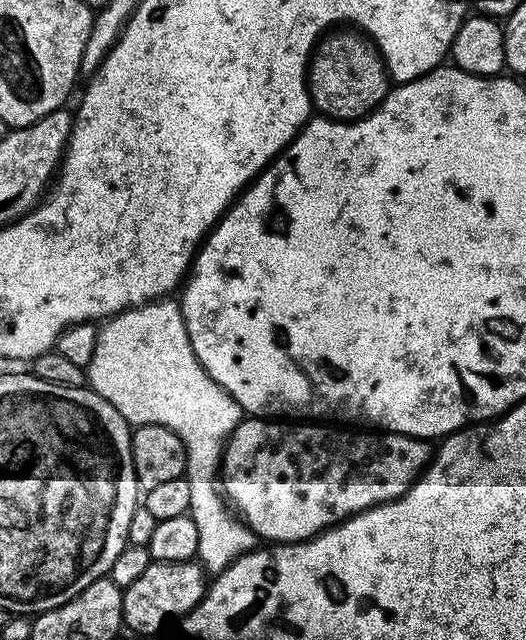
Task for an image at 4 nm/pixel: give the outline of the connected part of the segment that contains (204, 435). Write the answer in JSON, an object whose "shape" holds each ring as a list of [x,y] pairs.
{"shape":[[[165,297],[113,315],[99,328],[86,379],[91,390],[110,401],[128,424],[165,427],[184,442],[190,485],[188,510],[198,525],[198,562],[205,572],[224,571],[240,555],[253,550],[258,543],[256,536],[227,511],[225,496],[216,492],[216,470],[221,470],[228,436],[240,424],[242,412],[202,369],[190,345],[179,302]]]}

